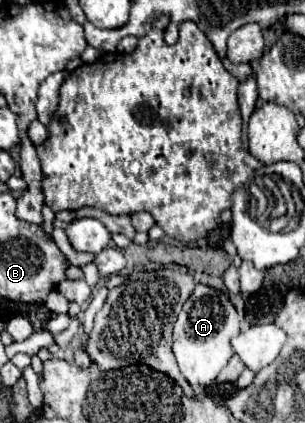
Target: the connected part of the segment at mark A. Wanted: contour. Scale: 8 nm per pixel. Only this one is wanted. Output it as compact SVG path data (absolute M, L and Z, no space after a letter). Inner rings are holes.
M196 285L194 293L182 307L178 321L174 325L174 347L172 347L182 375L188 379L192 387L196 389L208 387L216 379L216 375L232 357L230 339L232 335L238 333L240 323L230 299L222 291L216 291L206 285Z

